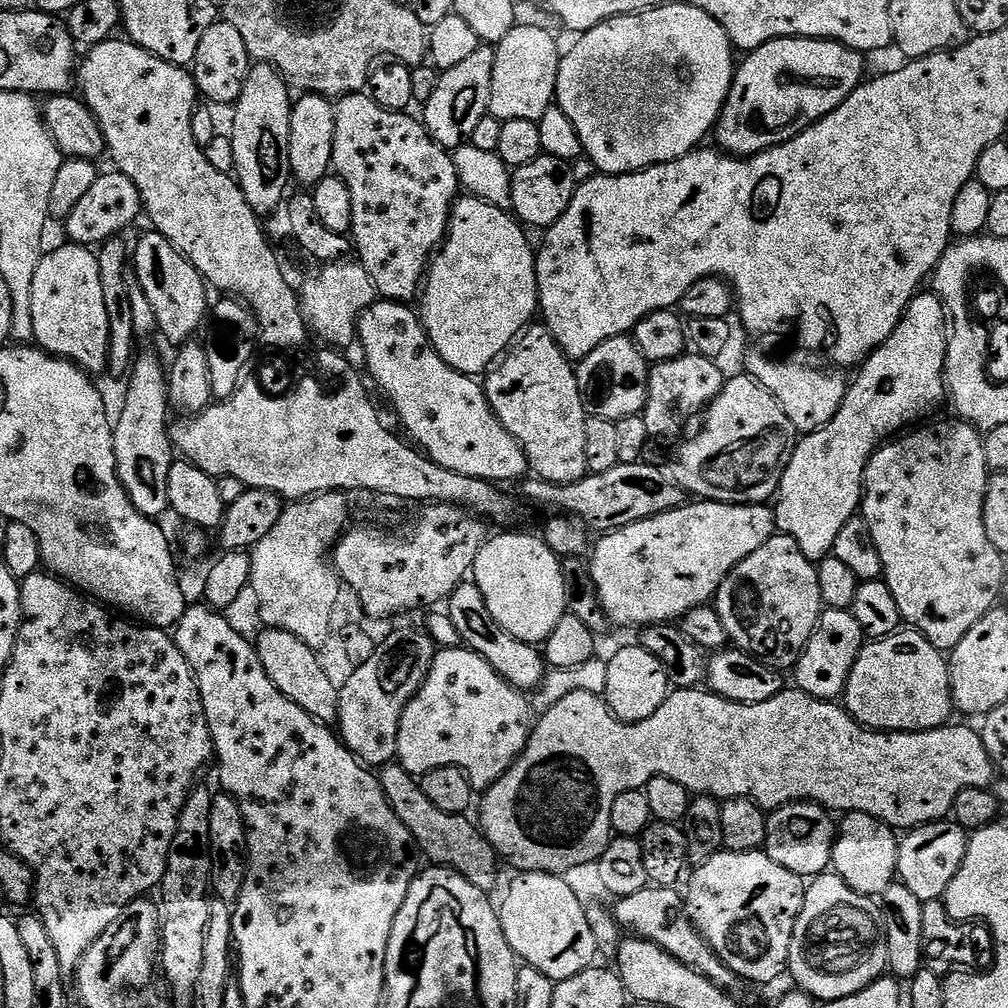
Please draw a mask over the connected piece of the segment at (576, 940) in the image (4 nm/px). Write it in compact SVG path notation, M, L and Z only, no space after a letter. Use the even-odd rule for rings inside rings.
M521 872L508 884L504 892L504 901L499 901L500 925L502 934L506 934L506 942L510 942L512 952L527 967L542 970L554 982L569 980L582 974L597 963L598 953L593 931L586 920L585 901L567 884L563 875L555 872Z

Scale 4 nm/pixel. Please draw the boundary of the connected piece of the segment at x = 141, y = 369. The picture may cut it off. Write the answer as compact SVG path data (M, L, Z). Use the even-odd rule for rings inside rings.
M143 356L133 363L127 381L128 393L124 396L120 417L114 420L114 458L118 478L130 502L134 502L142 515L160 518L163 512L169 511L166 482L170 482L170 466L174 459L174 445L168 424L168 381L165 365L160 365L159 358Z

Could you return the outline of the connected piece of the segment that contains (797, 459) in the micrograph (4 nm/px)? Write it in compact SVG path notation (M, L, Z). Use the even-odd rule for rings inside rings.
M921 291L908 304L894 334L890 334L883 346L859 365L860 373L853 384L851 381L847 385L838 414L834 414L834 418L830 418L826 426L822 426L816 432L807 433L797 443L794 454L782 474L774 511L777 529L783 535L794 538L794 542L798 542L802 554L806 554L808 560L819 562L829 555L834 546L834 538L838 538L842 526L846 526L846 522L850 522L852 517L861 511L864 471L877 448L889 438L920 422L915 420L922 419L940 399L945 399L944 367L949 327L948 315L942 302L931 291Z

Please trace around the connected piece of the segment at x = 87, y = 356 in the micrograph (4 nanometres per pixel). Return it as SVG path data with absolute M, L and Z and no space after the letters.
M64 242L61 248L45 251L38 262L38 270L34 270L34 314L32 333L35 343L45 352L71 360L89 374L104 372L108 367L108 351L110 350L110 318L106 314L106 302L102 302L102 278L96 261L97 253L83 244Z

